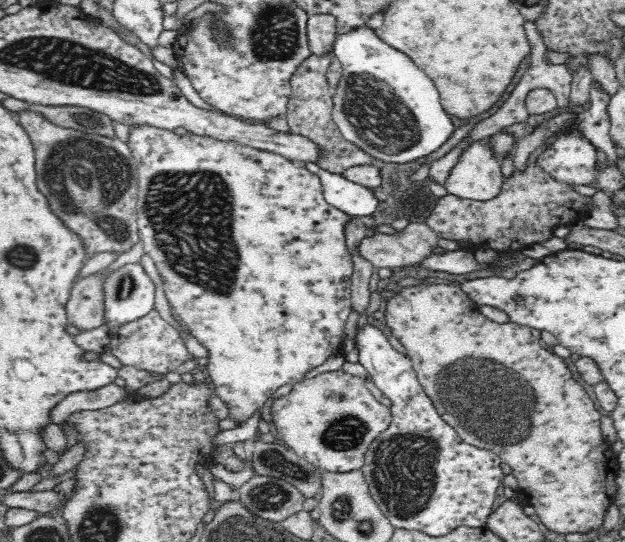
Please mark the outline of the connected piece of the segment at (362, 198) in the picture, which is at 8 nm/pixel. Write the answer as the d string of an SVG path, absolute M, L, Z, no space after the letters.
M315 162L302 164L320 177L326 203L343 213L354 216L370 216L379 207L379 201L371 188L346 180L342 174L332 174L316 166Z

